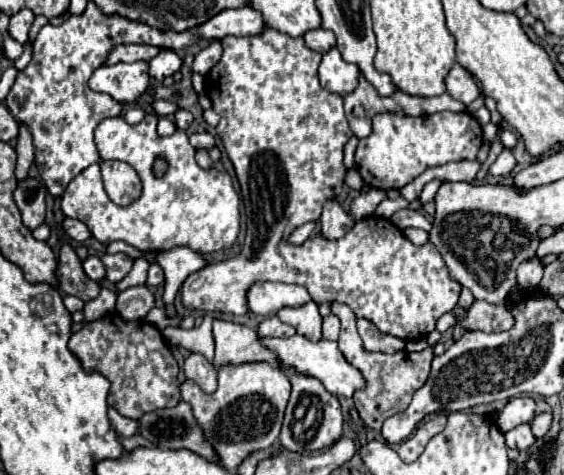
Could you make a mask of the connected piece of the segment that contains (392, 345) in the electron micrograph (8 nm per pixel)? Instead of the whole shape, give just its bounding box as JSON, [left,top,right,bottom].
[356,319,406,353]

